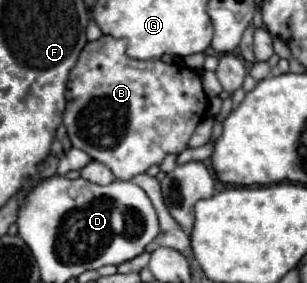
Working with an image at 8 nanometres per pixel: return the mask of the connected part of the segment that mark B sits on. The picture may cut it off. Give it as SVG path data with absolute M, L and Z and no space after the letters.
M102 35L100 39L86 43L76 67L70 71L66 85L64 125L74 147L108 165L116 179L132 179L134 175L148 171L148 167L160 165L168 153L184 151L196 125L202 121L206 107L208 97L196 71L184 65L164 63L160 59L136 61L126 55L124 41L112 35Z

